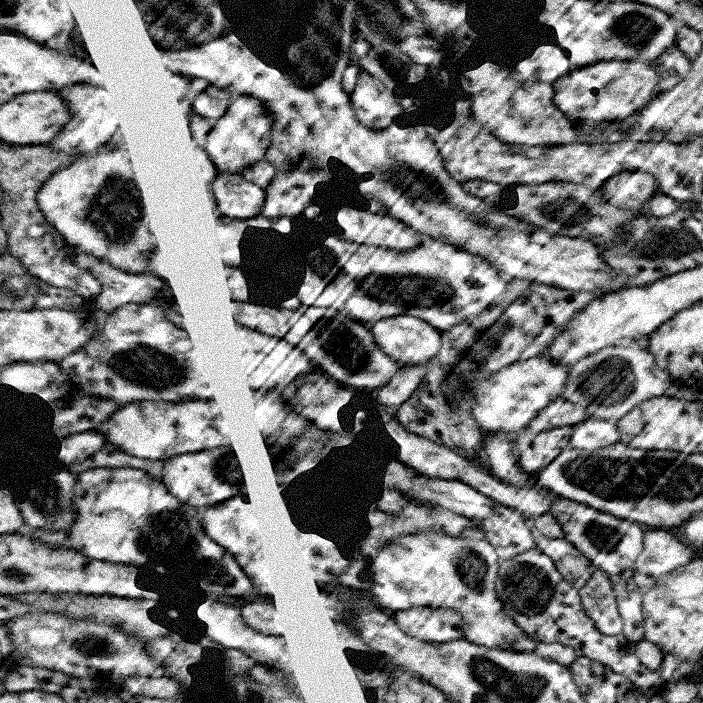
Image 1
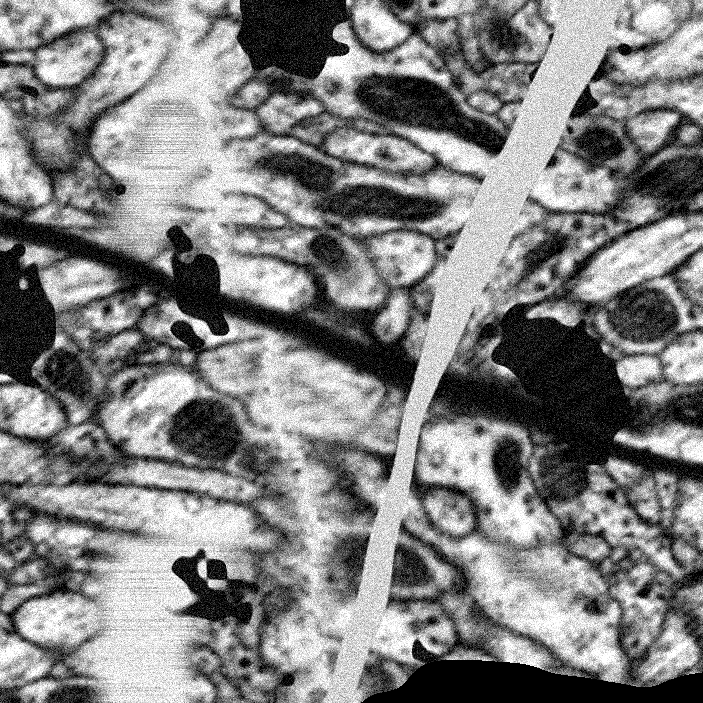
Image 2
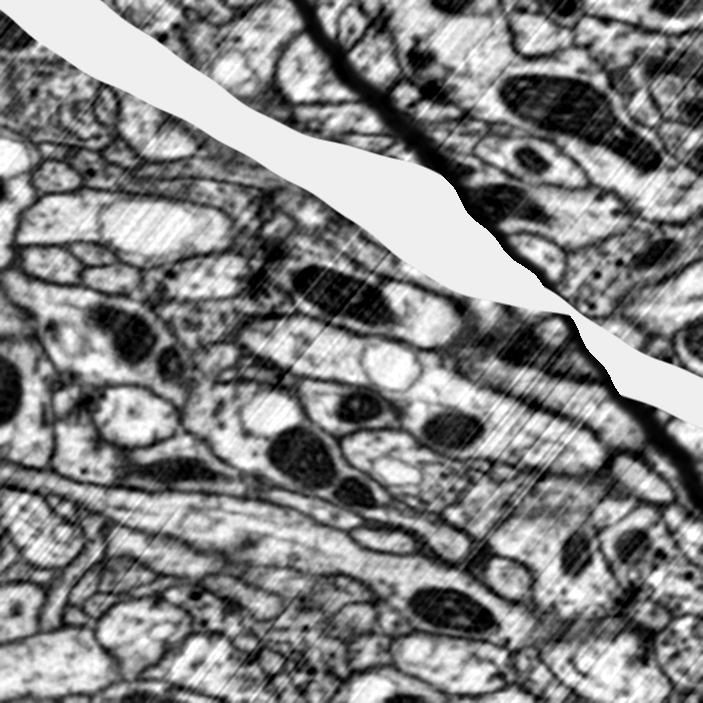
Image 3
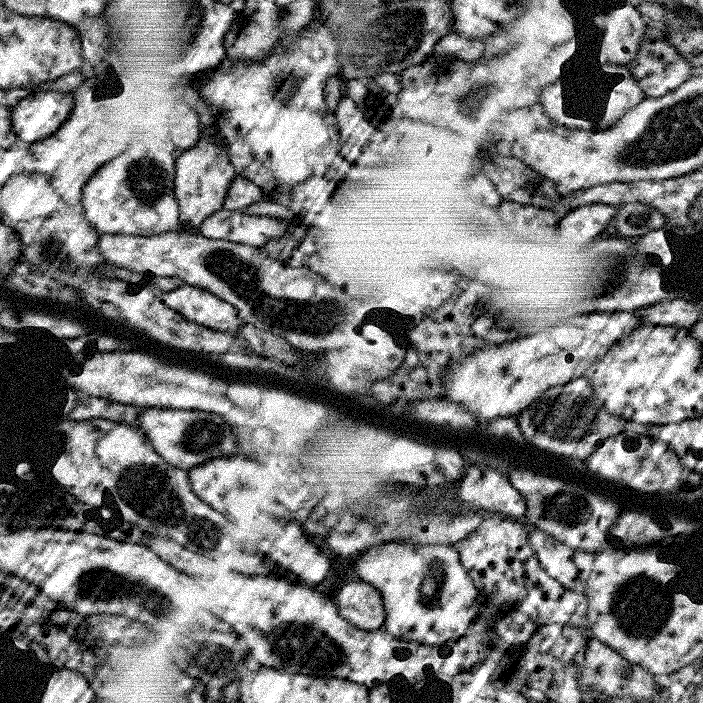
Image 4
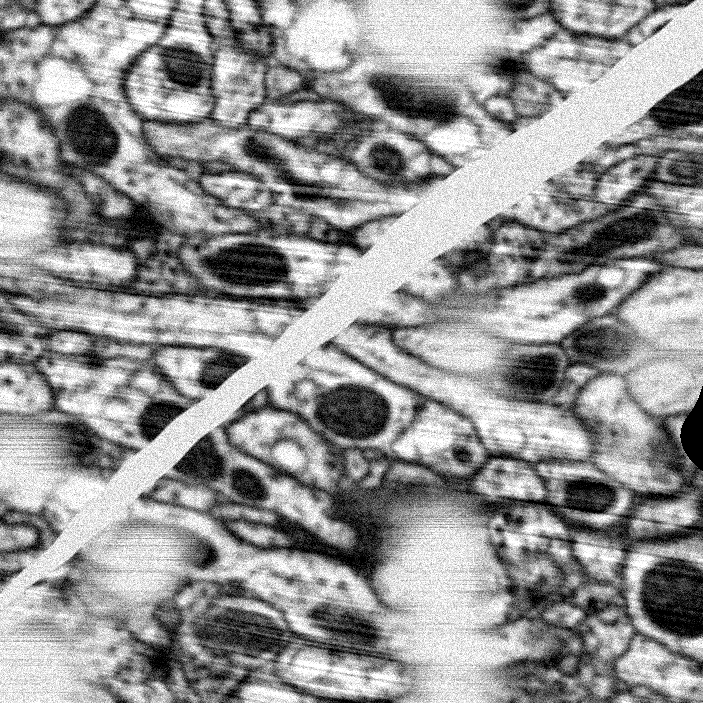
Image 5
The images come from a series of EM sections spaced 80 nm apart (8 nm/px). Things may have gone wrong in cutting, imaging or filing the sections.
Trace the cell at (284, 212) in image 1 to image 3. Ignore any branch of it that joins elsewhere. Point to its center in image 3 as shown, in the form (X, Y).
(435, 113)

